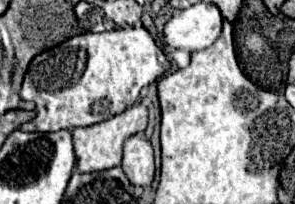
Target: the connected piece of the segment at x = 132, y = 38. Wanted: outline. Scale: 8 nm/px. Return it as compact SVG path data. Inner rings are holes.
M137 22L125 27L116 24L113 31L87 33L87 63L81 77L77 73L77 47L83 45L77 45L77 37L43 51L31 61L23 81L21 99L33 101L37 105L37 115L33 119L37 131L71 131L75 127L87 127L111 119L113 115L131 107L143 87L157 81L165 71L169 71L169 59L155 45L149 31L143 25L136 25ZM134 25L135 27L126 27Z

